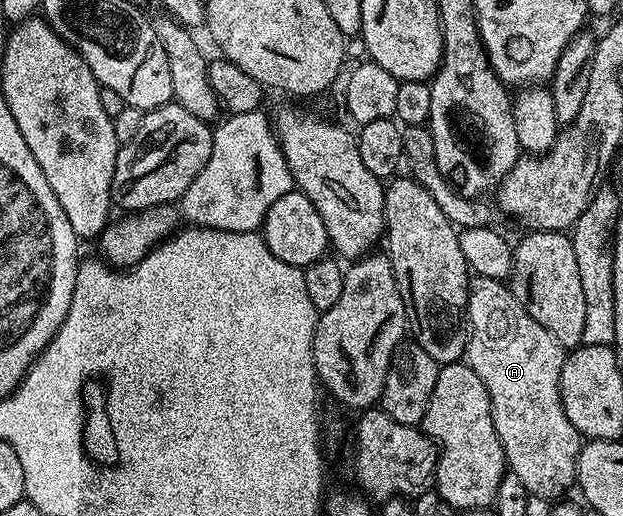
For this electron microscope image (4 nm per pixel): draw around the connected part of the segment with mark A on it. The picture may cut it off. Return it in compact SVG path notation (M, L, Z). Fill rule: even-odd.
M479 278L470 287L467 296L467 349L465 361L468 366L481 376L481 384L489 392L493 424L497 428L497 436L503 445L503 457L510 473L515 474L525 484L532 496L559 500L564 497L567 489L576 485L575 473L579 450L584 439L569 424L569 416L565 416L565 408L561 404L559 381L565 357L565 347L550 334L525 308L515 299L515 295L500 279Z

